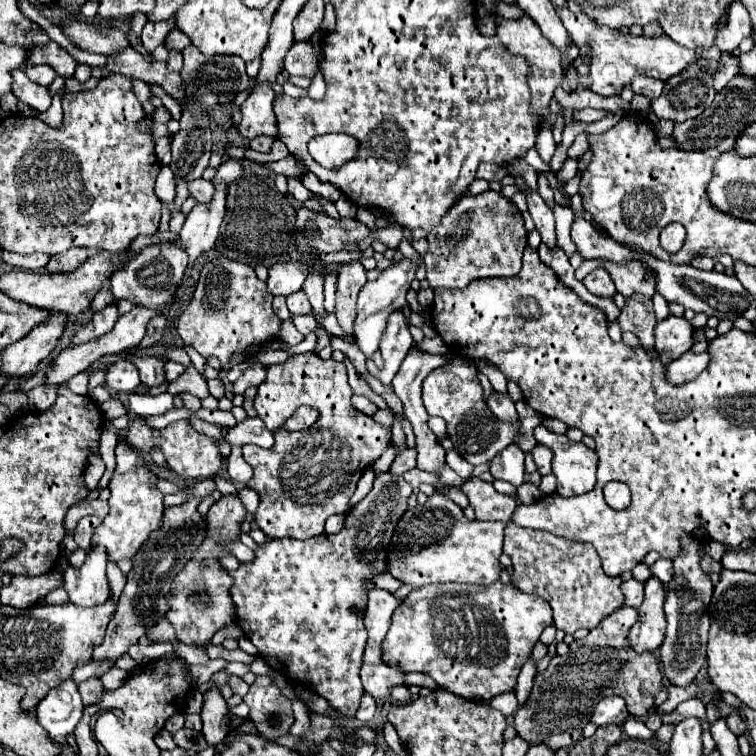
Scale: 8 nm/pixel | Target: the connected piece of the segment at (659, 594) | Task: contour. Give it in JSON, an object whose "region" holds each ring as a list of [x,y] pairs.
{"region":[[[649,578],[645,582],[645,600],[639,608],[639,618],[629,630],[629,644],[637,654],[655,652],[665,638],[665,588],[659,578]]]}

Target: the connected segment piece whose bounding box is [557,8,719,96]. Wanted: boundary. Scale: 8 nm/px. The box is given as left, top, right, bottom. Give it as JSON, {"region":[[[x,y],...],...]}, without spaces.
{"region":[[[557,8],[557,10],[559,10],[559,18],[561,18],[563,26],[569,30],[569,36],[575,40],[579,50],[587,50],[590,47],[592,51],[589,76],[593,80],[591,90],[595,94],[601,94],[601,96],[621,94],[623,86],[627,86],[637,74],[645,74],[645,76],[657,78],[661,82],[667,82],[671,76],[681,74],[693,62],[699,64],[703,70],[707,70],[713,76],[719,70],[719,62],[701,58],[699,54],[695,54],[693,50],[689,50],[685,46],[679,46],[665,34],[661,38],[647,38],[647,36],[633,36],[633,34],[627,36],[627,34],[615,32],[607,26],[597,26],[586,14],[573,14],[567,8]]]}

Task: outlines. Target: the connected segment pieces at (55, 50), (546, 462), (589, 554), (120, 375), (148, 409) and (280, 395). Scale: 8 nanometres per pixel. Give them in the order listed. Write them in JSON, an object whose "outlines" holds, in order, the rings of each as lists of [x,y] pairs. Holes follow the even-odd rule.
{"outlines":[[[[51,42],[49,46],[29,46],[29,62],[25,62],[25,66],[39,66],[39,64],[51,66],[57,72],[57,76],[63,76],[63,78],[73,76],[77,68],[75,58],[71,58],[55,42]]],[[[537,444],[533,450],[531,450],[531,456],[537,464],[537,470],[541,474],[549,474],[551,472],[551,460],[553,460],[553,450],[549,450],[549,446],[543,446],[543,444]]],[[[513,522],[505,526],[503,552],[513,562],[511,582],[525,594],[545,598],[553,608],[553,624],[565,634],[573,634],[579,628],[593,630],[603,618],[619,610],[625,602],[621,592],[621,578],[607,576],[601,568],[601,560],[593,546],[585,542],[573,542],[549,532],[521,528]]],[[[119,360],[113,366],[109,366],[109,370],[107,370],[107,382],[105,382],[105,386],[109,390],[131,394],[131,392],[135,392],[135,388],[139,384],[141,384],[139,372],[137,372],[137,368],[135,368],[133,362]]],[[[163,392],[159,396],[141,396],[131,394],[129,396],[129,412],[131,416],[153,416],[153,414],[165,414],[173,406],[173,396],[169,392]]],[[[315,352],[293,354],[287,358],[287,362],[267,368],[267,378],[257,388],[255,410],[259,418],[265,422],[267,430],[273,432],[275,446],[271,450],[265,450],[257,445],[245,444],[243,458],[253,468],[253,478],[247,482],[247,488],[255,490],[261,500],[255,512],[255,520],[269,538],[289,536],[297,540],[307,540],[307,538],[319,536],[323,532],[325,520],[331,514],[343,514],[347,510],[349,498],[353,496],[363,470],[371,466],[375,460],[379,460],[381,454],[389,448],[391,428],[385,428],[377,424],[371,416],[365,416],[359,410],[355,410],[351,404],[351,396],[353,396],[353,390],[347,384],[345,364],[333,358],[321,360]],[[303,404],[319,408],[321,416],[317,424],[301,432],[285,430],[287,418],[297,410],[297,406],[303,406]]]]}

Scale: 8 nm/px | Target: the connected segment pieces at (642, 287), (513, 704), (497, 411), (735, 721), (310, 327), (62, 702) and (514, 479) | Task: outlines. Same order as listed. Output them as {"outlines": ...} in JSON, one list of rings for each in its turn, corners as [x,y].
{"outlines":[[[[601,258],[599,260],[585,260],[575,270],[575,278],[583,280],[595,268],[605,268],[617,286],[617,292],[623,296],[631,296],[635,292],[645,294],[645,296],[655,294],[655,274],[653,274],[653,270],[649,270],[649,266],[645,266],[639,260],[631,260],[629,264],[615,264],[615,262],[601,260]]],[[[507,692],[507,694],[499,694],[499,696],[495,696],[491,702],[489,702],[489,706],[495,706],[499,712],[503,712],[505,716],[511,716],[513,714],[513,710],[517,710],[517,698],[515,698],[515,694],[513,692]]],[[[491,392],[491,396],[487,398],[487,406],[493,410],[493,414],[495,414],[499,420],[503,420],[503,422],[517,422],[515,402],[509,398],[509,394]]],[[[731,714],[731,716],[727,718],[727,724],[729,724],[731,732],[737,734],[737,736],[743,736],[743,734],[747,732],[747,726],[745,726],[745,722],[743,722],[743,718],[741,718],[739,714]]],[[[309,314],[309,316],[293,316],[291,318],[293,320],[293,324],[297,326],[297,330],[301,332],[301,334],[309,334],[309,332],[315,332],[315,328],[317,328],[317,322],[315,322],[315,318]]],[[[67,678],[57,688],[49,690],[37,706],[37,720],[55,742],[63,742],[65,736],[75,730],[81,716],[83,702],[73,678]]],[[[507,446],[505,450],[501,450],[501,454],[497,454],[497,458],[493,458],[491,462],[491,474],[493,478],[499,480],[507,480],[513,486],[521,486],[525,482],[525,454],[519,446]]]]}

